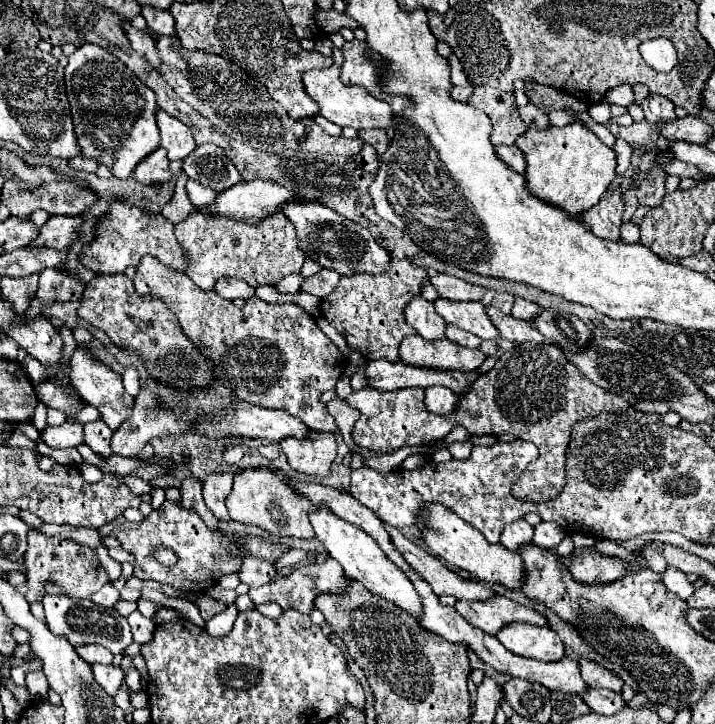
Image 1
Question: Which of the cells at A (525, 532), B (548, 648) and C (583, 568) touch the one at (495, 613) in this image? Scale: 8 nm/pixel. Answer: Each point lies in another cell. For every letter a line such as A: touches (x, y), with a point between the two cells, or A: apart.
A: apart
B: touches (522, 622)
C: apart

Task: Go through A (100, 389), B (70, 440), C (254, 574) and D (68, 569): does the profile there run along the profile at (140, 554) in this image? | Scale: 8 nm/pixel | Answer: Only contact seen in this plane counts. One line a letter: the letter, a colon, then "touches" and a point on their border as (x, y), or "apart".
A: apart
B: apart
C: touches (241, 564)
D: apart

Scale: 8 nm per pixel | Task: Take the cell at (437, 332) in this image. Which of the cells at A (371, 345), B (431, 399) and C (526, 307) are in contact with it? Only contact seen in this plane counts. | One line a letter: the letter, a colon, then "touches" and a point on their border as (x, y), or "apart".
A: touches (404, 317)
B: apart
C: apart

